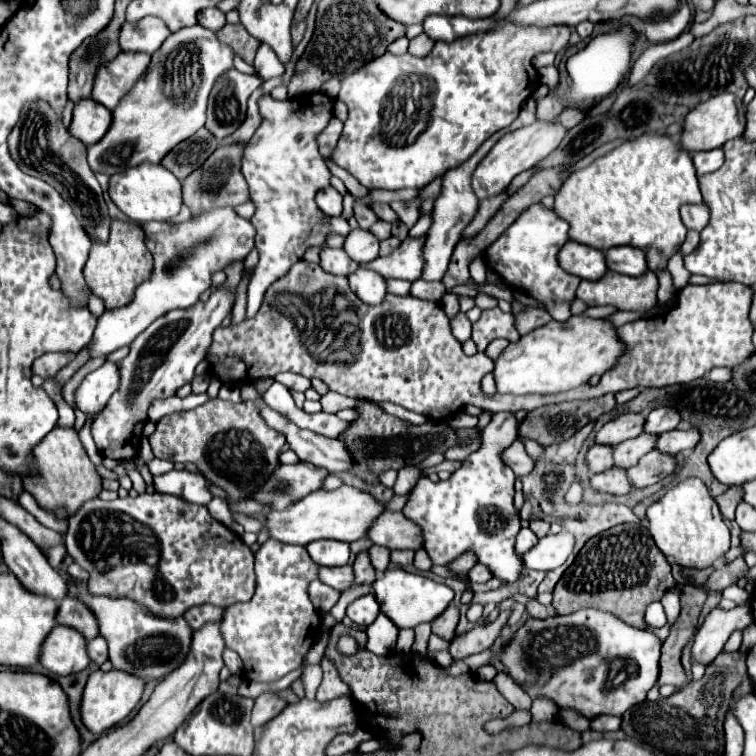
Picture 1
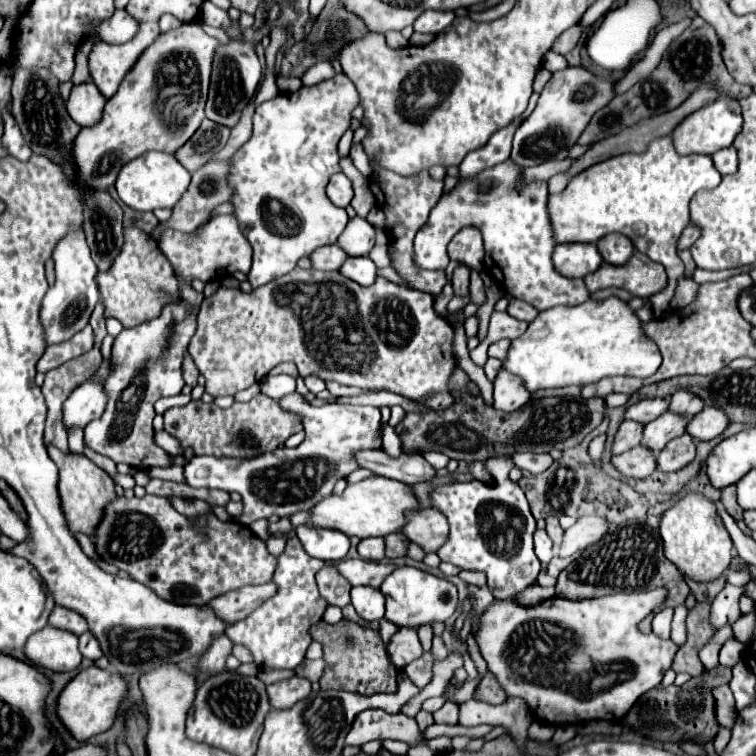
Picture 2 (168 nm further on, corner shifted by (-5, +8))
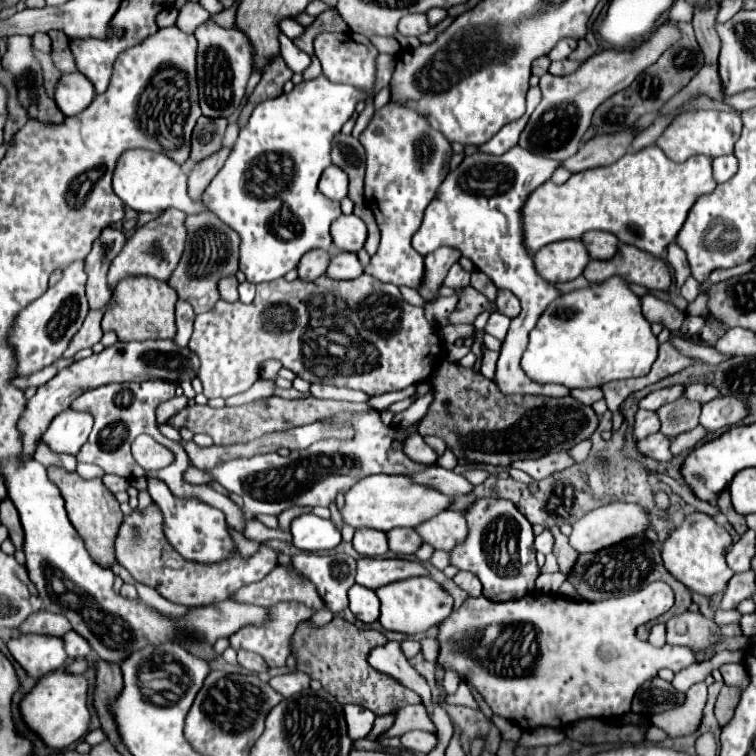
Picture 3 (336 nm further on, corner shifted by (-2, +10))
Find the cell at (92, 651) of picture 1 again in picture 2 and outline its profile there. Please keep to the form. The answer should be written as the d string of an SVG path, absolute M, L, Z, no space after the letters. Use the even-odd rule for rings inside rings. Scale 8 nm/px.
M84 632L80 636L80 652L82 652L84 658L90 658L90 660L102 658L100 644L98 644L98 640L96 640L96 636L92 632Z

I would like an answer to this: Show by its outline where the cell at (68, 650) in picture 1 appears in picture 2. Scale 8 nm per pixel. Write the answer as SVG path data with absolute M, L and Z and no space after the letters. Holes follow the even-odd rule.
M50 624L28 638L24 652L36 666L54 672L76 670L82 662L82 654L78 650L78 636L68 630L52 628Z

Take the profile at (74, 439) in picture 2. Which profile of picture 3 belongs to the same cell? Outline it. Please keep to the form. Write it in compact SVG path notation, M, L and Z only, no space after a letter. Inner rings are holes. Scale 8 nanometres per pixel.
M79 464L77 466L77 474L85 480L91 480L91 478L103 478L103 470L99 466L89 466L89 464Z

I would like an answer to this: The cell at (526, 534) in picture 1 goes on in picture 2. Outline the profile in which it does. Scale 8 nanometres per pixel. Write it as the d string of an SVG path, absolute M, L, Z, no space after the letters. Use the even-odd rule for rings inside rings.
M536 528L536 532L534 532L534 548L536 548L536 556L540 558L540 562L548 564L554 554L552 554L552 540L548 538L546 530Z

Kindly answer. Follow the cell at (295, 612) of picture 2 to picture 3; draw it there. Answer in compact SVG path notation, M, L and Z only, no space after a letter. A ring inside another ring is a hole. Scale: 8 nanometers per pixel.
M281 602L271 606L271 618L261 628L245 628L235 632L231 640L231 648L235 650L251 650L263 656L269 668L285 666L289 650L289 638L293 636L299 622L313 616L313 610L297 604L297 602Z

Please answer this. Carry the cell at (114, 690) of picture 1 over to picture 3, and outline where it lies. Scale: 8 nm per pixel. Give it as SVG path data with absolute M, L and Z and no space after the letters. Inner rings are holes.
M55 670L43 678L21 698L19 712L31 732L35 732L49 748L61 750L81 740L89 732L91 714L87 710L87 680L83 676Z

